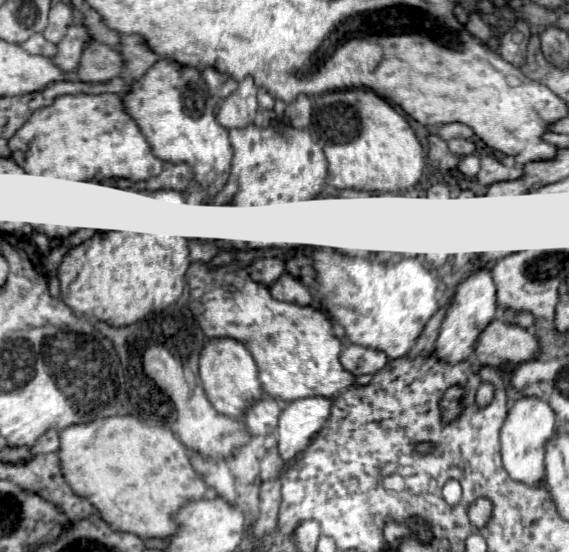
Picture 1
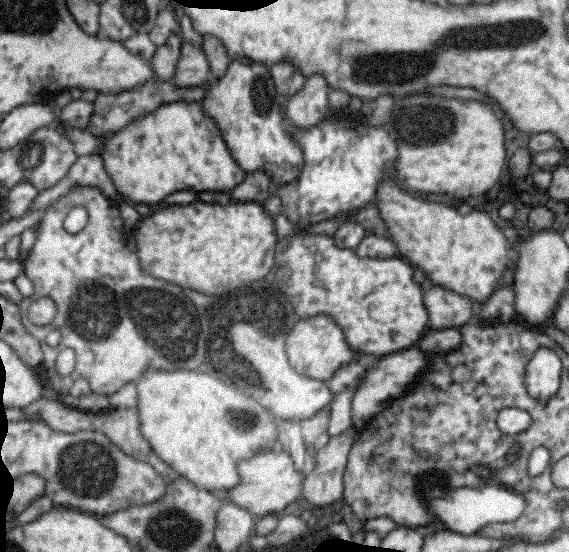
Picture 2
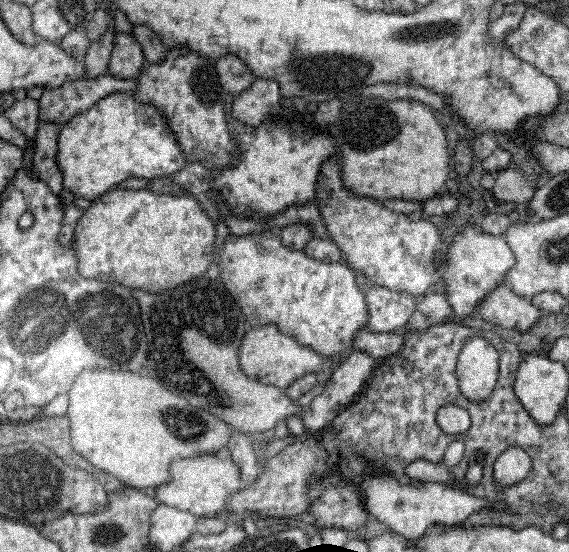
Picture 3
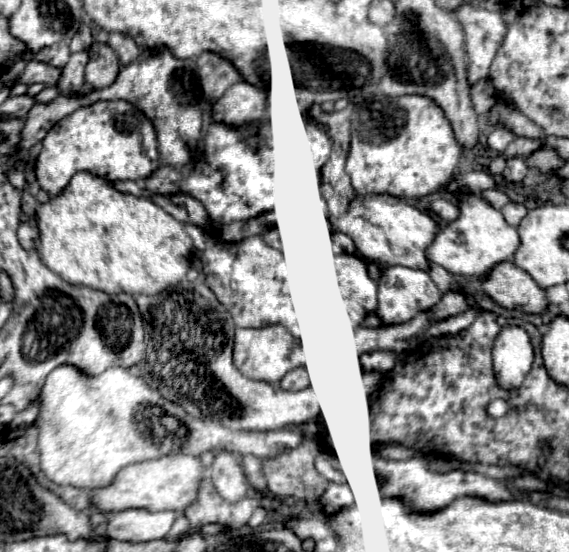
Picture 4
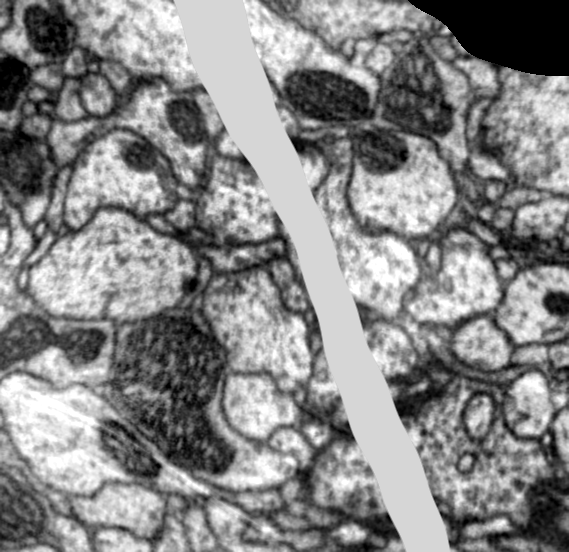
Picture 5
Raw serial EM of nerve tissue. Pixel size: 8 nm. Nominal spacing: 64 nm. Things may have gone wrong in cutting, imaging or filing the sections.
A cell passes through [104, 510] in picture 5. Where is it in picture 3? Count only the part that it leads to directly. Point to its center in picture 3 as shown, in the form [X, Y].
[201, 485]

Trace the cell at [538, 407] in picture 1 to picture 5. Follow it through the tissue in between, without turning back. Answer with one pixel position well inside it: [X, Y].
[527, 407]

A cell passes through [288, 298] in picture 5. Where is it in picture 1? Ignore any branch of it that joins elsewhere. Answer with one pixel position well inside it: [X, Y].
[289, 289]

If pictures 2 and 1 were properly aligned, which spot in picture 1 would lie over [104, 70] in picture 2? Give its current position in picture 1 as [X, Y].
[2, 74]

